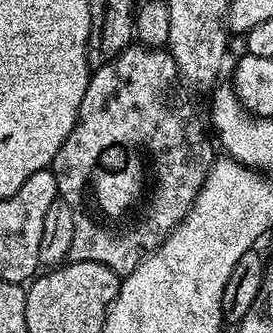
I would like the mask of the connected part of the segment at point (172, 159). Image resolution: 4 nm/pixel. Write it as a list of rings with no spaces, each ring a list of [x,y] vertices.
[[[139,42],[123,48],[114,59],[95,69],[89,75],[86,94],[80,103],[80,115],[77,122],[51,162],[51,167],[56,170],[61,170],[60,168],[84,168],[84,185],[73,196],[70,196],[70,203],[74,209],[74,242],[70,253],[72,260],[98,262],[117,274],[133,272],[184,221],[186,214],[192,209],[192,204],[198,198],[198,194],[208,177],[208,171],[214,163],[212,144],[208,141],[207,134],[204,133],[204,126],[206,130],[205,121],[200,121],[200,116],[196,113],[196,108],[192,105],[187,91],[189,92],[189,89],[181,77],[171,52],[164,48],[146,48]]]

